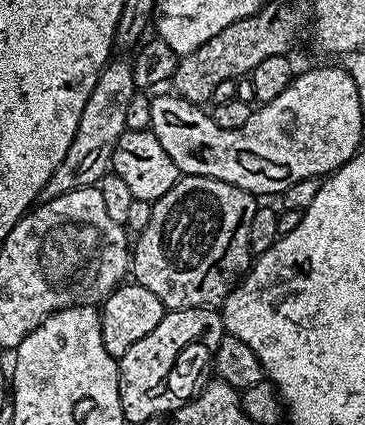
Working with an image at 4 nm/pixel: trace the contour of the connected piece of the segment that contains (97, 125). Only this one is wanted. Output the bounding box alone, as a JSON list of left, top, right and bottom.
[39,58,137,202]

